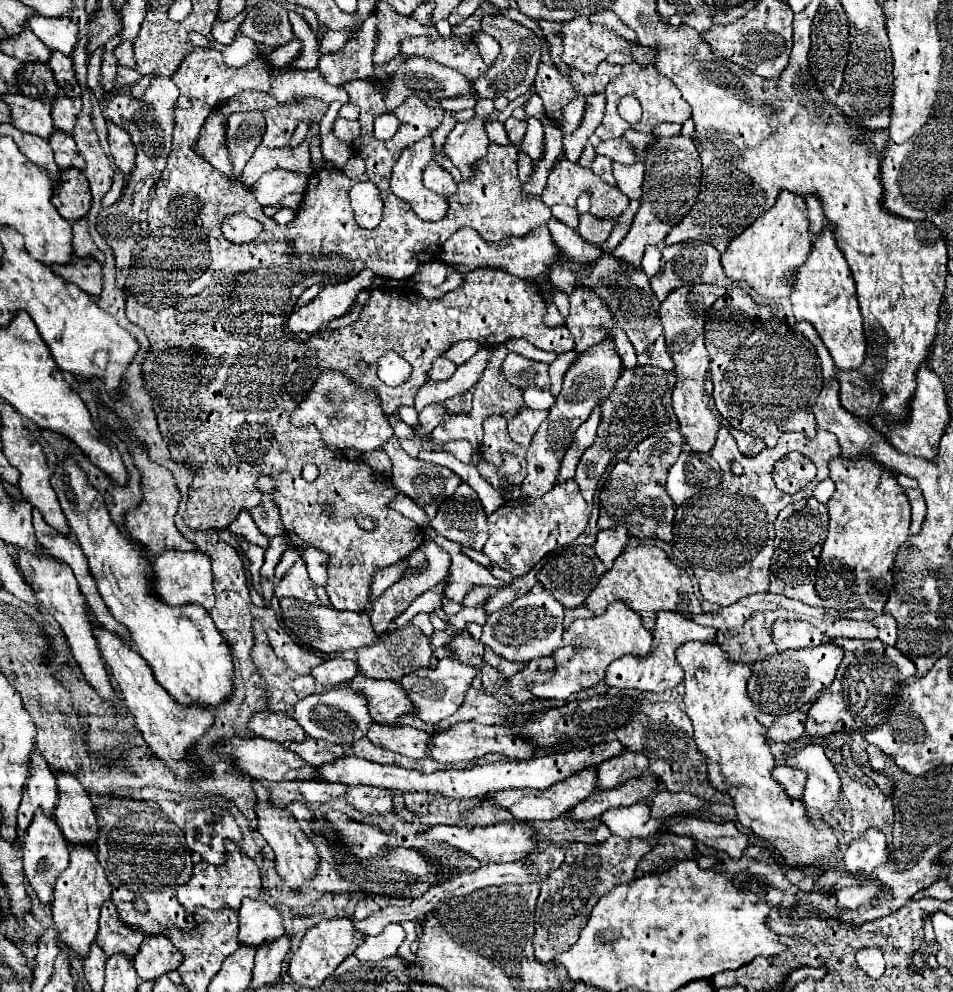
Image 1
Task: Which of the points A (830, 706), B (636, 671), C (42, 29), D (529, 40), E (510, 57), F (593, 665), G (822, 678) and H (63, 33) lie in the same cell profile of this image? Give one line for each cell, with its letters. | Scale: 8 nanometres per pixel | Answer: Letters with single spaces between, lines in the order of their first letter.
A
B
C H
D E
F
G

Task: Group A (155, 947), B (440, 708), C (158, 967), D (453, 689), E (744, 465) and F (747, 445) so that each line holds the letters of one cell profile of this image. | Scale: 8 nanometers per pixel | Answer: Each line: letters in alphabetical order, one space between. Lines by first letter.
A C
B D
E
F

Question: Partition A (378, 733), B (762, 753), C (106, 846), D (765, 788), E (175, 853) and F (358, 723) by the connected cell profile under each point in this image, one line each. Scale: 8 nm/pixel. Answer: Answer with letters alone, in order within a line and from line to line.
A
B D
C E
F

